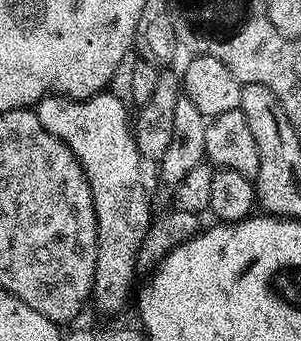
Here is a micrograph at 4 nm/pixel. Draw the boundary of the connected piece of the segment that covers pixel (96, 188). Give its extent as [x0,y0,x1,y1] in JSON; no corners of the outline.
[34,92,153,314]

